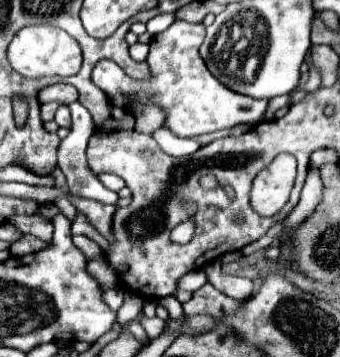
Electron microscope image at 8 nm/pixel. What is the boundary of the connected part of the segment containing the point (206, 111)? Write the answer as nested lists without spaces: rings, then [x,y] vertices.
[[[176,20],[170,28],[152,38],[146,60],[150,76],[146,80],[134,80],[114,62],[100,60],[92,70],[92,82],[108,96],[108,102],[112,106],[130,106],[136,100],[156,104],[166,116],[164,126],[180,138],[228,130],[242,122],[262,122],[268,100],[254,100],[242,94],[234,94],[208,72],[206,64],[198,54],[204,34],[204,24],[188,24]]]

